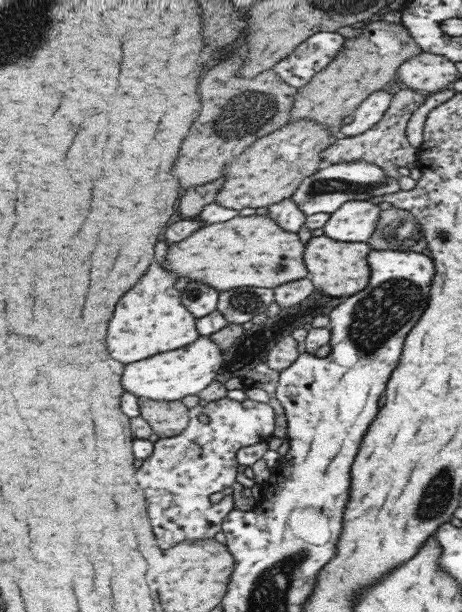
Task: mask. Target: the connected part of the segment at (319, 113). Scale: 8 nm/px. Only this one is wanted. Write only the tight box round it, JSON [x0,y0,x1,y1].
[292,19,421,142]

